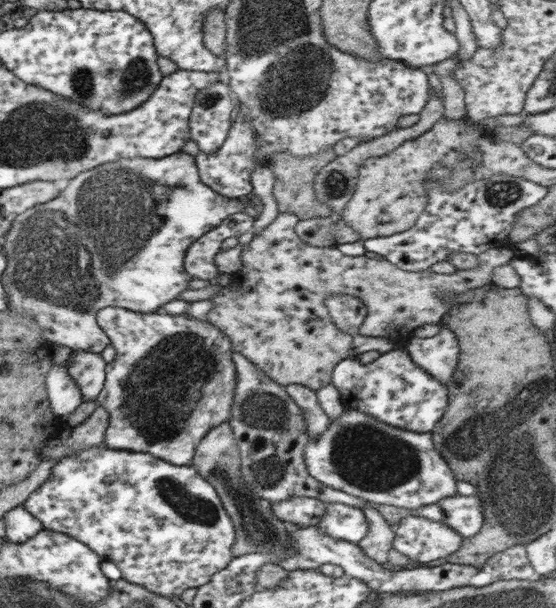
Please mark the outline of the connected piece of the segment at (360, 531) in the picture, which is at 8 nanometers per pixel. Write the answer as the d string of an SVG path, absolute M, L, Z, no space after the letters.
M326 502L326 515L316 525L319 530L343 541L359 544L368 534L369 523L365 518L363 509L338 504L338 502Z

